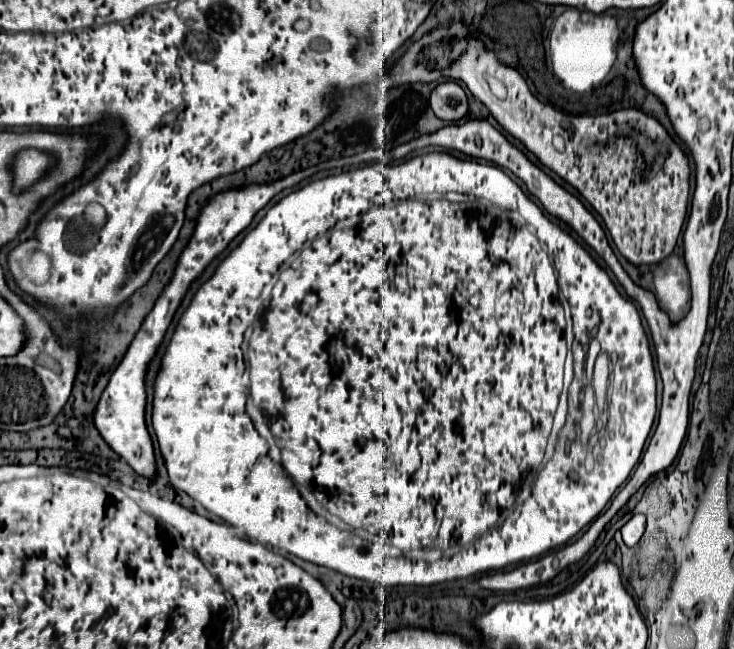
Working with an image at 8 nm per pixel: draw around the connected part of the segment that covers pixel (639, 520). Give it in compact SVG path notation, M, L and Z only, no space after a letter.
M634 514L634 516L622 526L620 532L622 532L622 538L624 538L626 546L634 546L634 544L642 538L644 530L646 530L646 516L644 516L644 514Z

